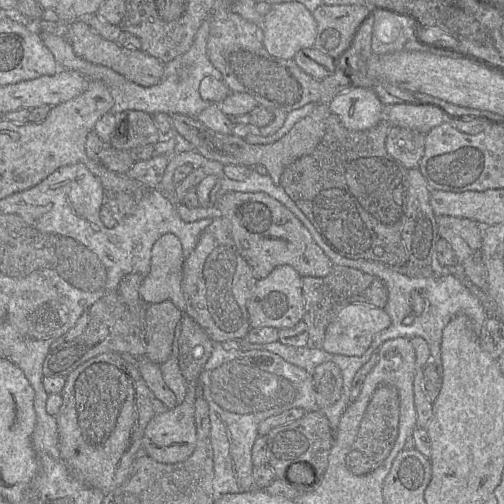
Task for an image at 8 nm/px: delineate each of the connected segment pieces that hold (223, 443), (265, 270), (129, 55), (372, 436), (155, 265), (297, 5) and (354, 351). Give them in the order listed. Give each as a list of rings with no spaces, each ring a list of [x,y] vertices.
[[[214,343],[213,352],[199,376],[199,386],[201,396],[209,405],[216,499],[255,488],[252,448],[263,420],[292,408],[319,411],[312,375],[266,350],[225,350],[221,343]]]
[[[229,192],[217,202],[217,208],[229,220],[236,247],[258,280],[280,265],[290,265],[302,277],[325,277],[333,270],[334,264],[302,222],[267,193]]]
[[[76,20],[70,23],[66,39],[69,41],[74,53],[78,57],[93,64],[108,67],[141,86],[150,87],[157,85],[164,76],[164,62],[142,50],[125,48],[119,45],[116,41],[109,41],[103,38],[83,20]]]
[[[381,384],[372,395],[358,427],[356,441],[346,457],[347,469],[362,476],[374,471],[392,451],[398,437],[400,420],[399,393],[390,384]]]
[[[172,233],[161,236],[152,247],[150,271],[139,288],[141,301],[153,304],[169,300],[186,314],[182,291],[184,260],[179,238]]]
[[[300,2],[271,5],[262,22],[263,44],[267,52],[280,59],[293,59],[298,51],[314,48],[317,23]]]
[[[353,303],[341,309],[327,326],[322,349],[330,354],[361,356],[371,345],[374,337],[391,324],[384,310],[367,303]]]

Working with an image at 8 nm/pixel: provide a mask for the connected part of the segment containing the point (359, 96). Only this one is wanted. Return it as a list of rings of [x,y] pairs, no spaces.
[[[352,87],[335,96],[329,103],[331,113],[337,115],[342,124],[351,131],[365,131],[385,119],[386,107],[380,102],[375,92],[362,87]]]

